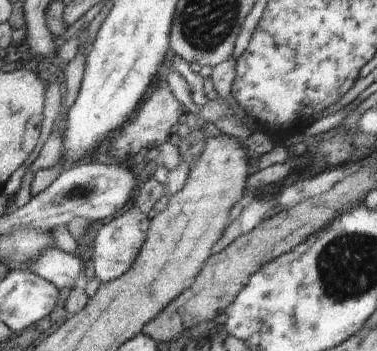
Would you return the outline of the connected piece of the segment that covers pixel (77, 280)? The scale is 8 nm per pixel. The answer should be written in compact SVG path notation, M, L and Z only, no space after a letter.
M56 246L48 248L29 268L41 278L54 284L59 290L83 286L87 277L83 271L85 264L80 257L66 253Z

